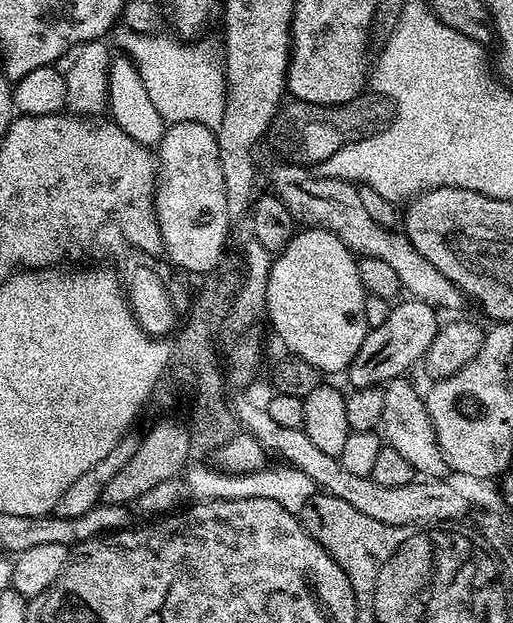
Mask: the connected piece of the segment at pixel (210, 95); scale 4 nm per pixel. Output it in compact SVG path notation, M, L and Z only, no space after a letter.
M122 32L121 45L124 56L129 57L139 67L139 75L143 75L143 87L147 87L147 95L151 103L155 103L155 111L163 115L166 123L203 123L216 131L223 123L225 110L225 74L222 66L213 62L213 57L201 43L186 43L176 36L156 37L156 32L134 33Z

